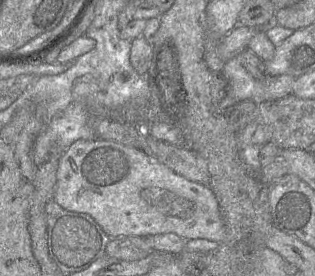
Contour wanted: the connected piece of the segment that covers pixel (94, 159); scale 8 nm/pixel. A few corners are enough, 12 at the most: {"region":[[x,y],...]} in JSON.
{"region":[[79,139],[54,201],[111,238],[225,238],[212,189]]}

